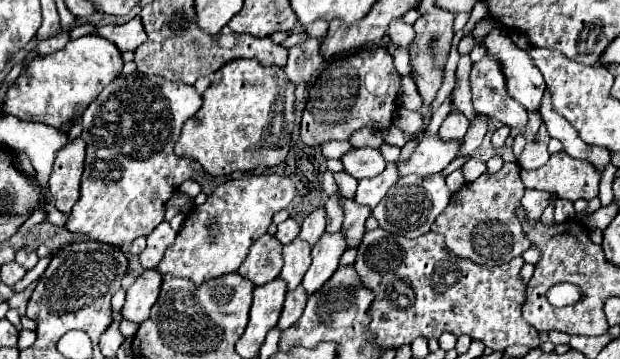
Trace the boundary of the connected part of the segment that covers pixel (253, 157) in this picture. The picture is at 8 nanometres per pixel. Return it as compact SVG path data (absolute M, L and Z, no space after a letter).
M234 59L234 61L226 63L224 67L220 67L218 73L212 75L212 85L204 91L202 97L204 97L204 103L202 103L200 111L184 123L180 139L174 145L174 153L178 157L190 157L190 159L198 161L202 165L202 169L210 175L232 175L234 171L254 171L256 167L274 167L274 165L278 165L286 159L288 149L290 149L290 133L292 133L292 127L294 127L294 85L284 79L284 73L282 73L280 67L262 67L256 59Z

